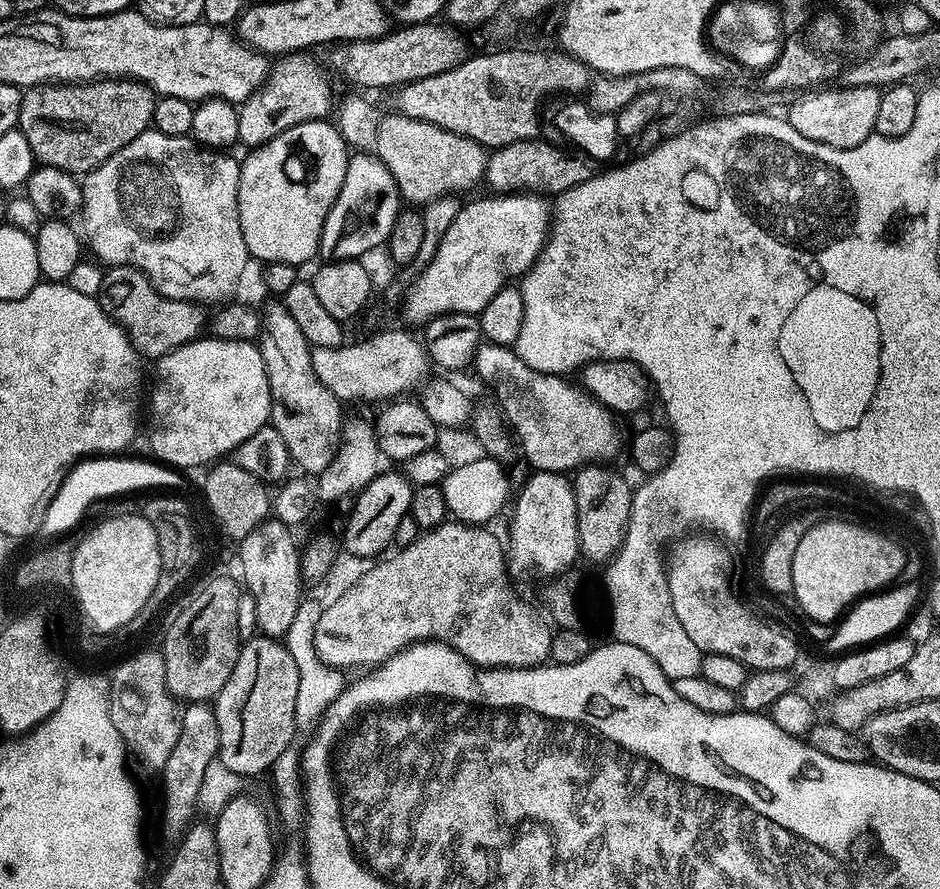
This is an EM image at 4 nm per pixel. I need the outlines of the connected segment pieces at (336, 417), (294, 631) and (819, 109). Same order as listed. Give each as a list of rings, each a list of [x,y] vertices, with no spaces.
[[[272,302],[262,312],[262,329],[258,337],[258,347],[262,362],[266,366],[266,378],[270,382],[272,395],[272,415],[270,424],[278,430],[291,456],[291,463],[304,472],[319,474],[330,466],[340,449],[344,434],[346,415],[342,402],[314,374],[312,345],[306,342],[306,334],[290,318],[283,303]]]
[[[301,599],[298,614],[294,616],[294,623],[286,637],[290,658],[294,658],[294,666],[298,666],[298,702],[294,702],[294,718],[301,733],[320,728],[328,708],[344,693],[346,687],[345,673],[341,669],[326,666],[326,662],[318,658],[318,650],[314,650],[314,629],[318,627],[322,604],[308,599]]]
[[[839,86],[840,88],[821,87],[797,95],[797,100],[788,108],[786,119],[802,138],[810,138],[819,144],[835,148],[853,148],[865,144],[866,138],[876,131],[878,122],[878,102],[881,89],[870,86]]]

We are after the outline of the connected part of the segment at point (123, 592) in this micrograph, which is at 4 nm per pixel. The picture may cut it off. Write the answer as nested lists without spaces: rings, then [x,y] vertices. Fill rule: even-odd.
[[[142,514],[101,519],[96,525],[75,545],[70,588],[80,595],[82,606],[99,629],[113,628],[144,604],[144,596],[161,587],[158,534],[154,534],[154,526]]]

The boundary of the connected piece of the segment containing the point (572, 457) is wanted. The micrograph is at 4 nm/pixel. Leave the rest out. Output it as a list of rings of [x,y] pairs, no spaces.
[[[488,341],[476,348],[472,368],[494,392],[509,427],[516,429],[533,471],[564,474],[615,452],[618,438],[611,411],[581,387],[567,384],[557,373],[535,371],[509,345]]]

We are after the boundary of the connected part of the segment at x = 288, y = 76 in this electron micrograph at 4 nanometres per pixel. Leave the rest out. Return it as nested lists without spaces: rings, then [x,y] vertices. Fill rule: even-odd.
[[[289,54],[271,65],[267,84],[239,105],[238,141],[251,150],[278,138],[282,130],[307,120],[323,120],[333,111],[332,88],[319,68],[304,54]]]

